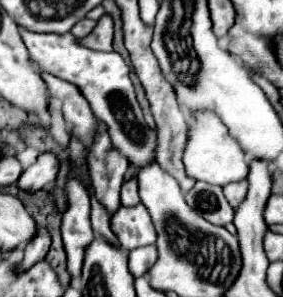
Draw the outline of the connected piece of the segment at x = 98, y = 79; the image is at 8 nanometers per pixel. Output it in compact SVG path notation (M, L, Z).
M19 29L21 39L29 51L29 57L37 69L51 73L63 81L69 81L79 87L83 97L89 101L91 111L97 119L103 119L107 127L111 127L111 141L127 159L139 169L147 159L155 157L155 139L157 133L147 127L141 107L135 99L135 91L129 79L129 67L123 57L115 51L101 53L101 51L87 51L85 47L77 47L75 37L71 33L33 33L27 29Z

